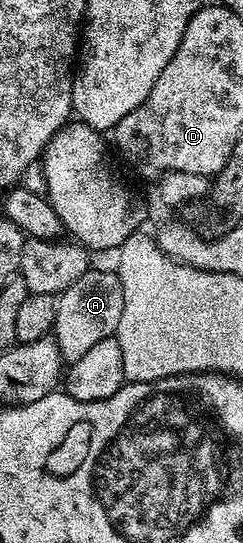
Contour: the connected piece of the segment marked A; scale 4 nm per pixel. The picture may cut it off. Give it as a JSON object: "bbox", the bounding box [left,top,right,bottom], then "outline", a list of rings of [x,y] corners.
{"bbox":[51,269,123,364],"outline":[[[90,269],[87,273],[83,273],[83,277],[79,277],[79,281],[67,285],[67,289],[56,296],[56,300],[57,312],[55,313],[51,337],[59,345],[59,353],[66,364],[79,361],[79,357],[83,357],[83,353],[89,352],[94,345],[99,345],[99,341],[116,336],[119,329],[119,317],[123,317],[123,285],[116,270],[97,271],[97,269]]]}

